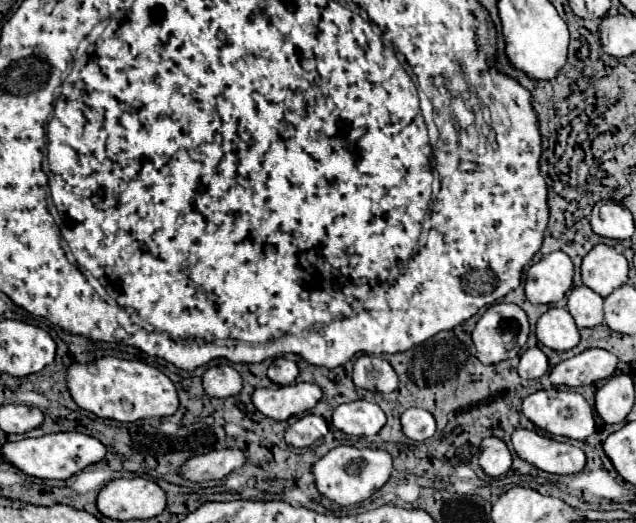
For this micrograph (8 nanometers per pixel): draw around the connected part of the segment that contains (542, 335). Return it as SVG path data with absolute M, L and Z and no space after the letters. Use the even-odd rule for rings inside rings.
M548 309L536 325L536 337L542 345L554 351L574 349L580 341L580 333L576 321L566 309Z

